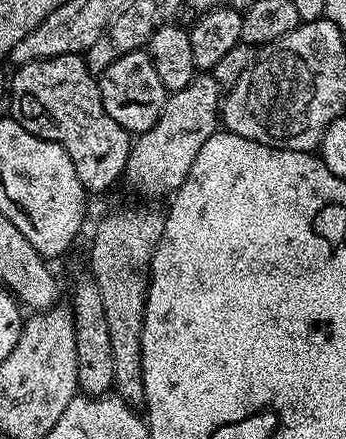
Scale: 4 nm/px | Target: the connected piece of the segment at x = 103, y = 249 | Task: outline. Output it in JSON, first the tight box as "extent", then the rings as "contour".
{"extent":[90,204,166,406],"contour":[[[136,204],[133,208],[116,208],[113,212],[108,212],[96,224],[96,233],[92,236],[92,268],[90,275],[96,279],[98,286],[98,294],[102,294],[102,307],[106,310],[106,323],[110,330],[110,347],[114,354],[114,392],[115,395],[121,396],[124,401],[133,406],[143,405],[144,402],[144,379],[142,378],[142,326],[144,325],[144,307],[146,306],[146,298],[148,297],[148,282],[152,278],[152,259],[156,253],[157,245],[160,243],[166,216],[163,211],[159,212],[156,208],[143,208],[142,205]]]}

